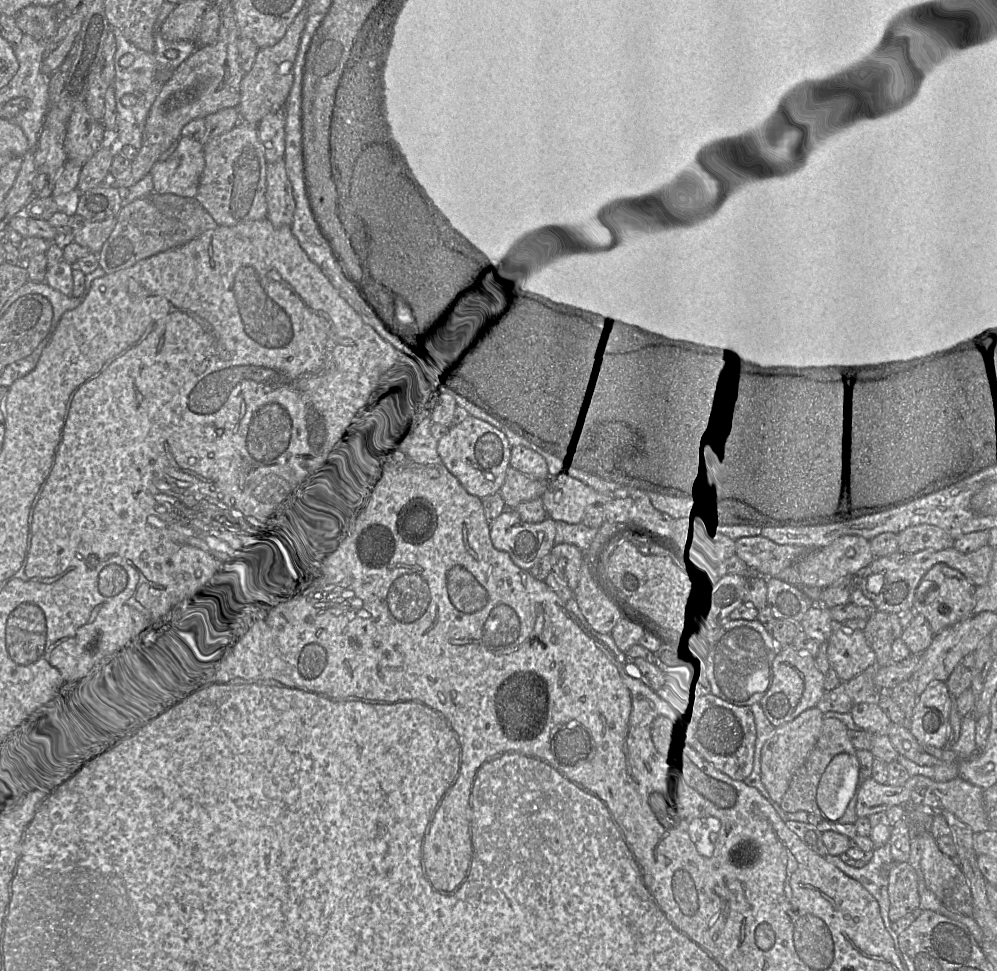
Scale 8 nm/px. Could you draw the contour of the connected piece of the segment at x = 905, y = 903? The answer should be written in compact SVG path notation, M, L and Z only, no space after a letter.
M909 862L894 863L888 875L889 919L896 922L920 908L919 875Z

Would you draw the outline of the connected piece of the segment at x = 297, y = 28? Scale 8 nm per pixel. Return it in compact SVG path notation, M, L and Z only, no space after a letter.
M306 5L297 14L279 42L258 50L253 66L245 73L240 85L241 99L237 108L242 122L257 126L266 115L285 107L293 83L294 62L307 15Z

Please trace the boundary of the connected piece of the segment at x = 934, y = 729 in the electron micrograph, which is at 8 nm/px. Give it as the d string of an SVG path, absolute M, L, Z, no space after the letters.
M934 681L921 693L907 722L916 740L931 747L946 747L953 700L955 702L943 681Z

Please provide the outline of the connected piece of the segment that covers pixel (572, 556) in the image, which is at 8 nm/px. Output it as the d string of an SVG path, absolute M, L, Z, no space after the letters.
M560 543L552 548L550 555L552 571L574 591L579 583L584 551L574 544Z

